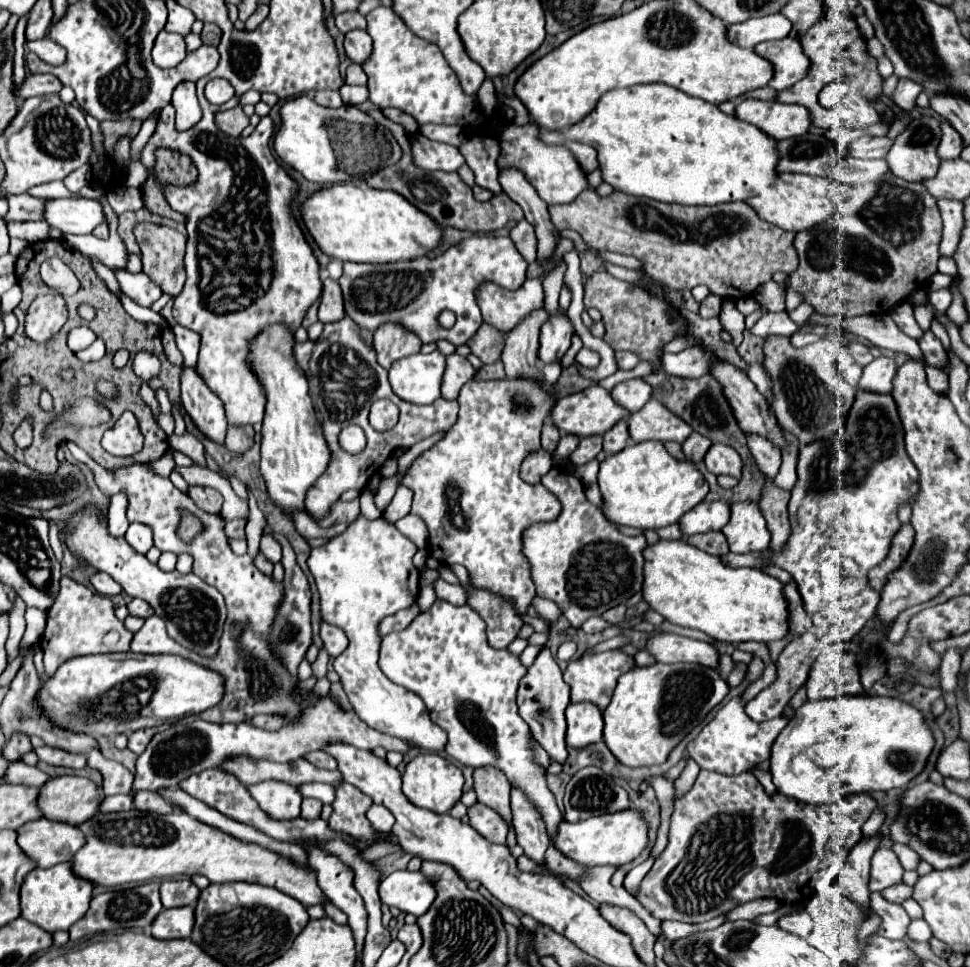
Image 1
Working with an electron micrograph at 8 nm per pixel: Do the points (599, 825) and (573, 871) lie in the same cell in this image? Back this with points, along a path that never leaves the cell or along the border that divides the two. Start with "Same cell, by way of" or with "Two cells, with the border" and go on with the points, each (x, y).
Two cells, with the border (550, 842), (553, 843), (554, 848), (560, 854), (570, 858), (571, 861), (579, 862), (581, 865), (589, 867), (612, 865), (617, 866), (617, 868)

